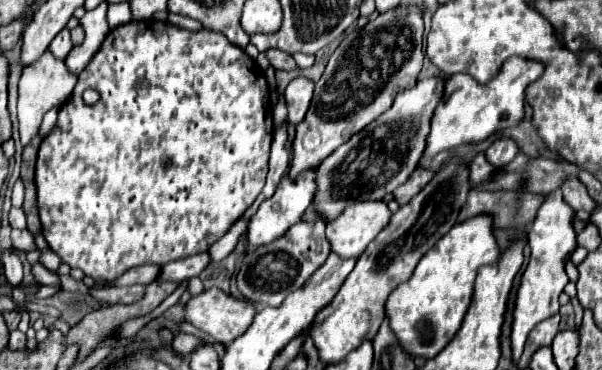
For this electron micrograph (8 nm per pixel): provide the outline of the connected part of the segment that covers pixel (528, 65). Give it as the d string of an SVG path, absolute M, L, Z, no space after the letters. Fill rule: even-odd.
M520 56L508 58L500 74L488 84L478 84L468 74L444 76L444 94L434 110L430 122L430 134L424 156L436 156L442 150L454 150L462 144L480 142L498 130L514 126L524 116L524 90L542 74L544 66L538 60L526 60Z

